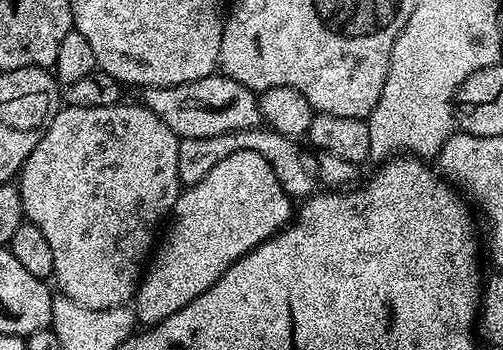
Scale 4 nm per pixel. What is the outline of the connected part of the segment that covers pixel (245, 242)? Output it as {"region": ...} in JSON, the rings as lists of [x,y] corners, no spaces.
{"region":[[[253,150],[229,154],[229,158],[217,162],[217,166],[213,166],[213,170],[209,170],[201,182],[180,191],[173,209],[173,219],[166,225],[167,233],[160,244],[158,241],[133,297],[136,321],[140,325],[150,326],[160,324],[169,318],[169,314],[177,314],[177,310],[189,306],[193,298],[205,294],[205,290],[209,290],[213,282],[217,282],[217,278],[221,278],[229,266],[233,266],[233,262],[240,260],[246,252],[253,251],[270,236],[277,235],[292,219],[292,197],[287,196],[281,182],[277,182],[277,174],[273,174],[269,162],[265,162],[261,154],[253,154]]]}

